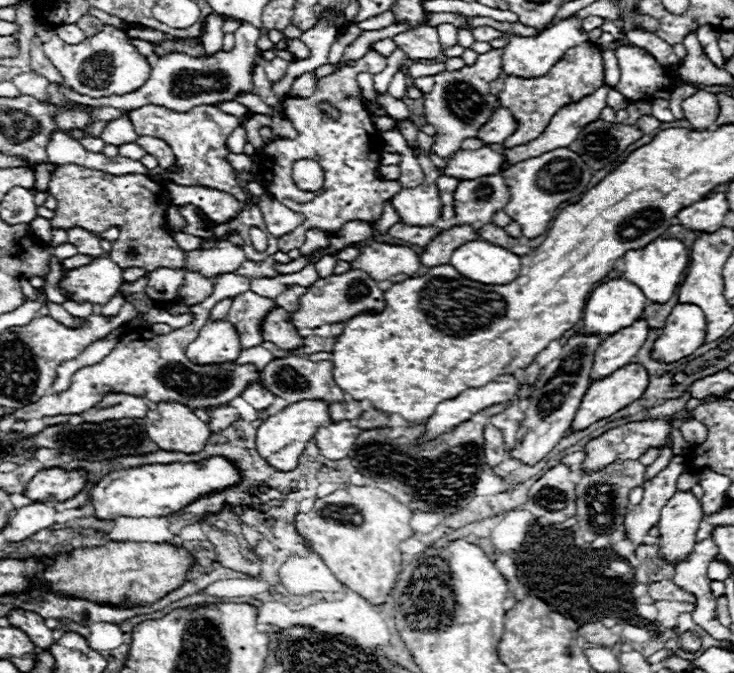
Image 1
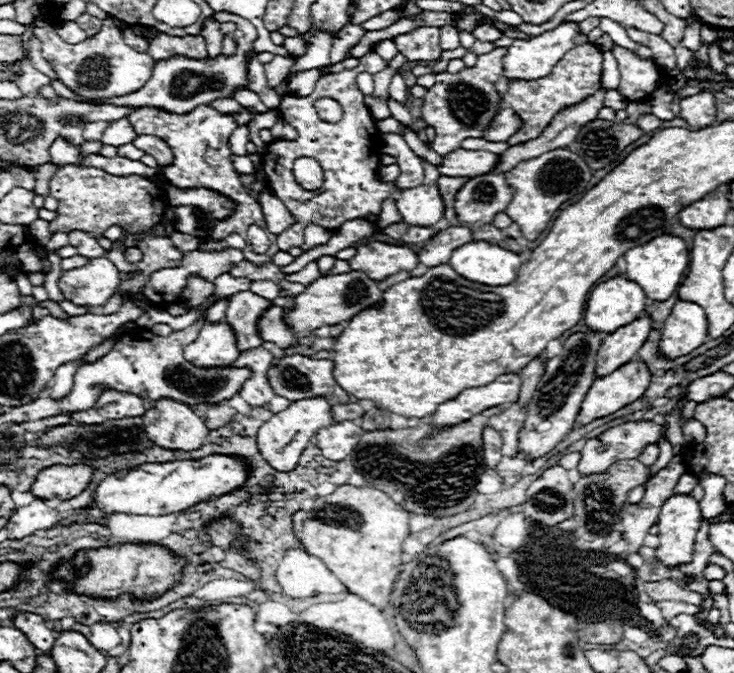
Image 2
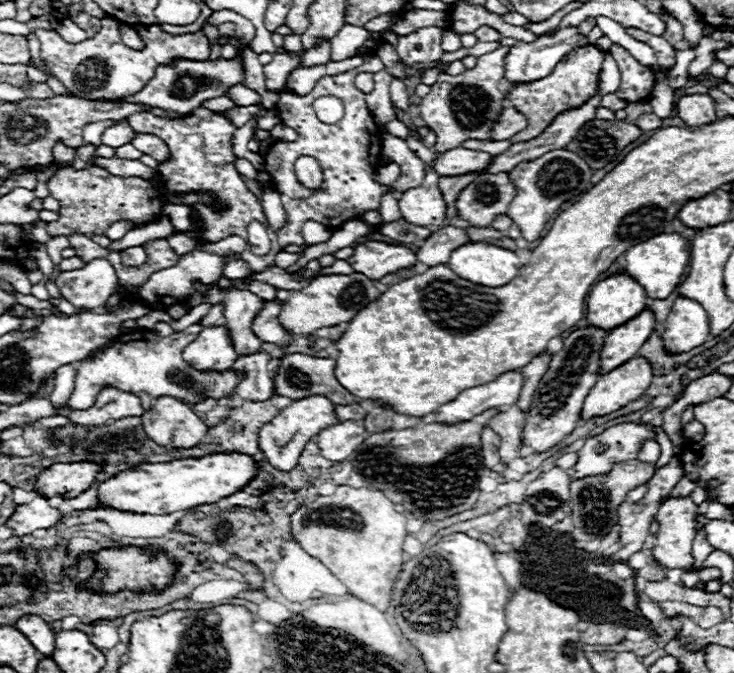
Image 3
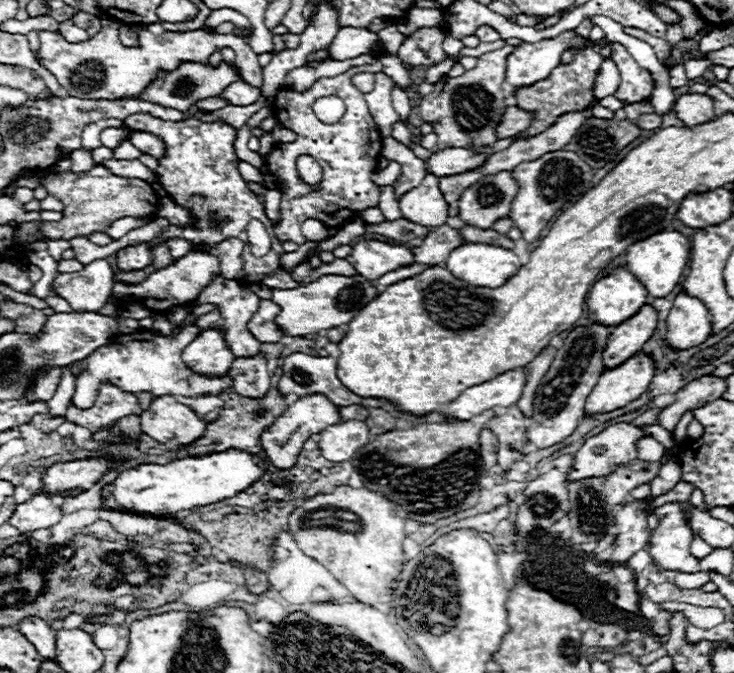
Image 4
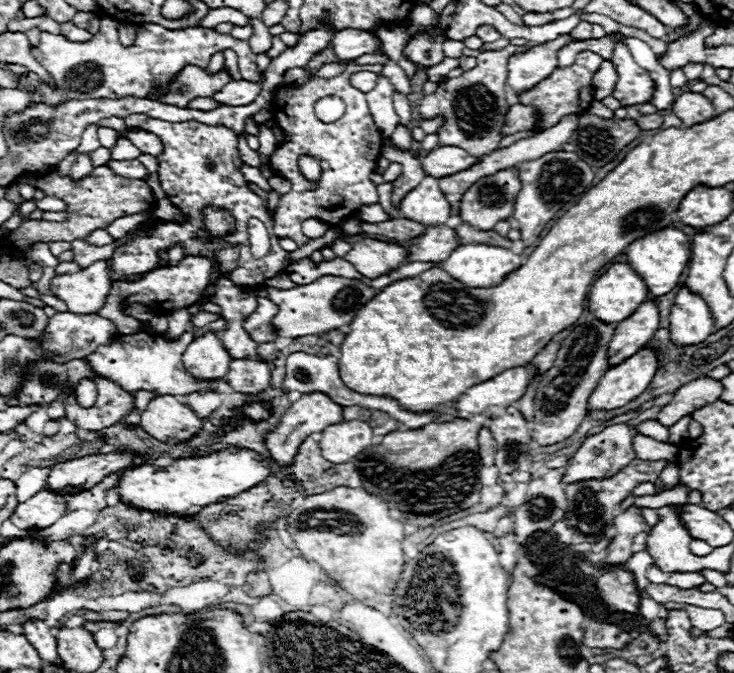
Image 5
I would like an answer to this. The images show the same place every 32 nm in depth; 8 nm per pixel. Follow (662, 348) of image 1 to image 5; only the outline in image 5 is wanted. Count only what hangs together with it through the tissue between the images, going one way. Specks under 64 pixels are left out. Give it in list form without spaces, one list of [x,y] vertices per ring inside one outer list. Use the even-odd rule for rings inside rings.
[[[684,286],[676,294],[670,310],[670,340],[676,346],[692,346],[704,342],[714,332],[712,314],[700,296],[690,294]]]

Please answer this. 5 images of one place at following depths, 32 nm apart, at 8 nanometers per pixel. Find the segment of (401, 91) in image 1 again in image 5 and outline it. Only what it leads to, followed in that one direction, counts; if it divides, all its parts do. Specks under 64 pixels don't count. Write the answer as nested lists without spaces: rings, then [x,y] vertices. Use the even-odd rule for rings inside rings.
[[[394,90],[394,94],[392,94],[392,98],[394,98],[394,108],[396,108],[396,112],[398,112],[398,116],[400,116],[400,124],[402,126],[408,126],[410,124],[410,104],[408,104],[408,98],[404,96],[404,94],[400,94],[400,92],[396,92]]]

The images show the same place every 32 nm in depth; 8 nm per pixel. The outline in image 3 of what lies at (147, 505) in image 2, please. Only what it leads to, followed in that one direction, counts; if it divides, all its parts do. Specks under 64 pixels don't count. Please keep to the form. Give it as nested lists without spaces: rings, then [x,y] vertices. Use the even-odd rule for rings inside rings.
[[[210,454],[200,460],[188,458],[166,464],[140,464],[104,480],[98,486],[98,502],[106,510],[132,514],[172,514],[234,494],[236,490],[242,490],[252,476],[256,476],[256,466],[252,466],[252,458],[246,454]]]

